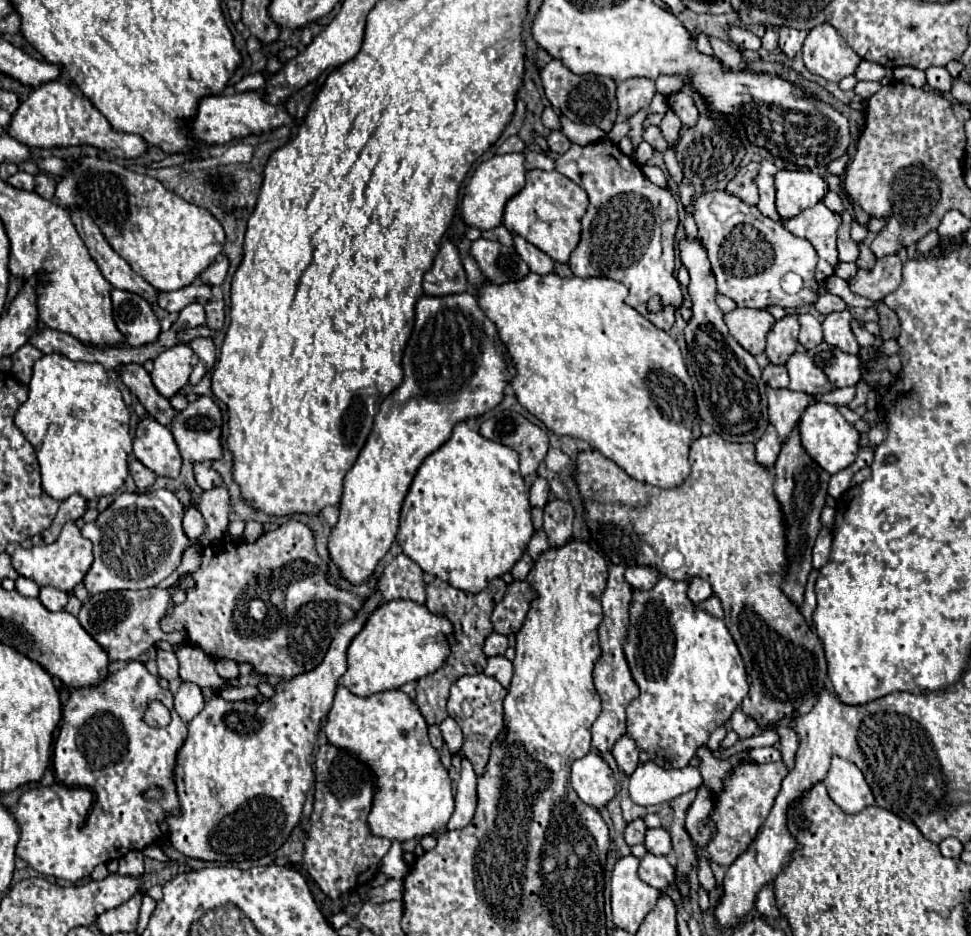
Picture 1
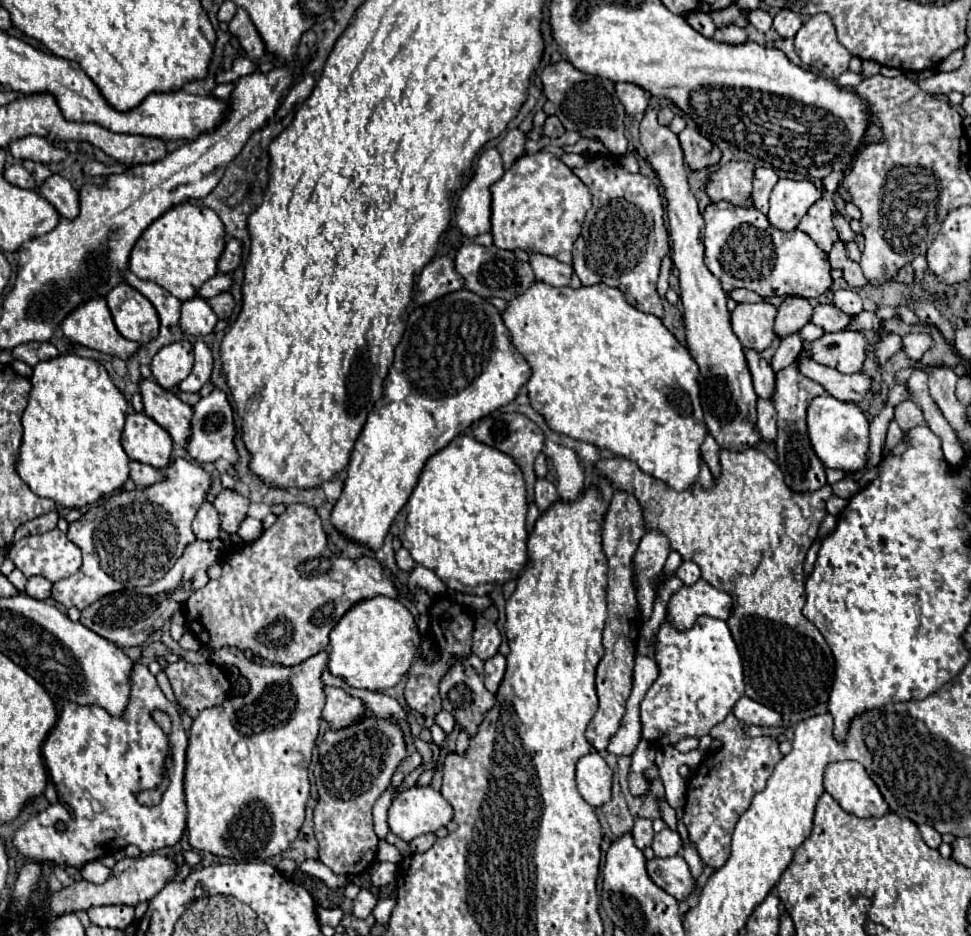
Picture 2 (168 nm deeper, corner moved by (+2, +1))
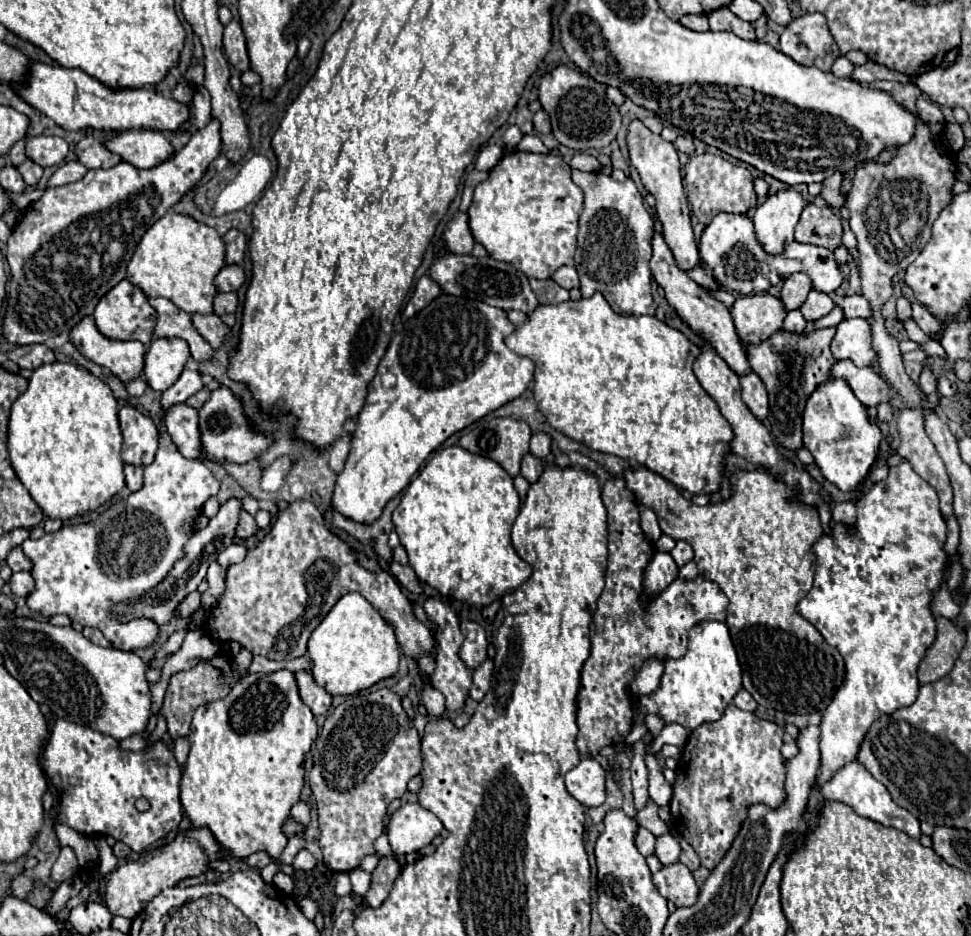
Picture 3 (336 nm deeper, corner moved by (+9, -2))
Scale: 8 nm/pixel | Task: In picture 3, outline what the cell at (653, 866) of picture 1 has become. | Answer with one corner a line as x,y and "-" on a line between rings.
676,862
662,866
658,872
652,874
656,890
676,906
692,906
698,896
698,886
690,874
690,870

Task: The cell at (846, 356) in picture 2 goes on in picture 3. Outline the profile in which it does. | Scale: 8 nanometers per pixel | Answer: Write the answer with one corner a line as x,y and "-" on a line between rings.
864,318
842,320
832,340
836,360
852,360
856,366
872,366
874,350
870,346
870,322

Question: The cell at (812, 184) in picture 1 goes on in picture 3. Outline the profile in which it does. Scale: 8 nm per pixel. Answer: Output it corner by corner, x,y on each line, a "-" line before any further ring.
780,190
768,196
754,212
756,238
770,254
780,254
792,240
794,228
800,220
800,210
804,210
806,200
798,190

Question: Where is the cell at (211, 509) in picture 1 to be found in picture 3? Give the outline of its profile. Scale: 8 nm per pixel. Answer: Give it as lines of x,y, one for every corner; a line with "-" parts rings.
240,510
240,522
238,522
238,528
236,528
236,536
246,540
246,538
254,536
256,530
258,530
256,522
254,522
254,530
252,530
252,516
246,510

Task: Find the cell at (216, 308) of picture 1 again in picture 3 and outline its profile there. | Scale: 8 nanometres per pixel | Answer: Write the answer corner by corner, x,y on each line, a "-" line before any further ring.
218,292
214,296
214,314
218,316
224,316
228,312
236,312
236,306
238,306
238,298
234,292

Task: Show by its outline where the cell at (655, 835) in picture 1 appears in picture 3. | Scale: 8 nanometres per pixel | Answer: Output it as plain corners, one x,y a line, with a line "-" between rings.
662,834
656,838
654,854
662,864
674,864
674,862
678,862
678,856
680,856
680,844
676,842
676,838
672,834

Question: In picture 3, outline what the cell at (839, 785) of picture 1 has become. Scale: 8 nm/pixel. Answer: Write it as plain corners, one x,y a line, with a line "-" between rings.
850,762
844,768
840,768
838,772
834,772
834,776
820,786
820,794
824,800
838,800
838,802
850,806
862,818
870,818
870,820
880,822
884,826
898,828
898,830
906,832
908,836
912,836
914,840
920,840
920,836
922,836
920,822
912,814
908,814
908,810
900,808
890,798
888,790
880,782
876,782
876,778
872,778
872,774
868,770
864,770
864,766
858,762

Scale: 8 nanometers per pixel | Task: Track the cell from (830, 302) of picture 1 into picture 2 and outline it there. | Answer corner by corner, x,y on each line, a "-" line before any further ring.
835,291
833,303
835,303
843,313
847,313
849,317
853,317
853,315
857,315
857,313
863,311
861,297
859,297
855,291

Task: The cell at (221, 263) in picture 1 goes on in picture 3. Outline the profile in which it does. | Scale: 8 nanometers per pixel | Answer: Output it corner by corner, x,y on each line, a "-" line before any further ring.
230,230
222,236
226,244
226,264
242,264
246,252
246,236
240,230

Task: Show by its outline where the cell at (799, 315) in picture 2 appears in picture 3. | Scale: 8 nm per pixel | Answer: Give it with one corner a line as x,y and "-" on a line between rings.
796,272
790,278
786,278
784,286
782,286
782,294
780,294
784,310
786,312
788,310
800,310
808,292
810,292
810,278
806,274

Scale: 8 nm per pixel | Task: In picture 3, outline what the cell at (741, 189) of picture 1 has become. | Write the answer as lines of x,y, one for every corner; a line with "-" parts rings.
694,154
686,164
686,194
692,206
692,212
702,224
708,224
718,212
746,214
756,206
756,194
752,186
752,174
738,164
732,164
720,156
712,154

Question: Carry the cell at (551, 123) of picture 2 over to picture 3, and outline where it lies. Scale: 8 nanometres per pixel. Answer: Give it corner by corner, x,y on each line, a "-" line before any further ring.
544,110
534,114
534,128
538,134
550,134
550,118

